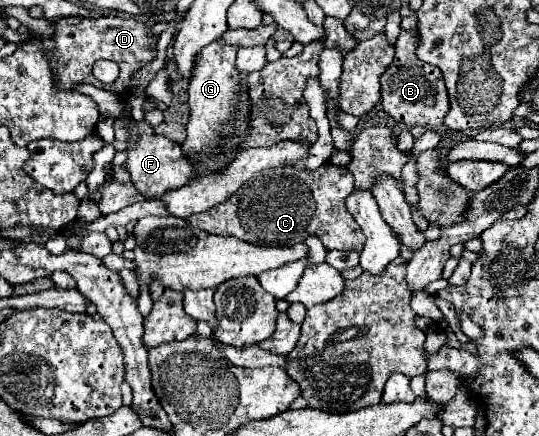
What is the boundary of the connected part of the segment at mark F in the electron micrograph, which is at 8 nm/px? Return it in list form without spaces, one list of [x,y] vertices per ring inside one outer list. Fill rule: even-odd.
[[[130,121],[130,131],[132,131],[132,137],[130,137],[128,149],[126,149],[128,151],[128,161],[124,165],[128,167],[134,185],[140,189],[140,193],[146,199],[160,199],[168,189],[178,189],[178,187],[188,183],[188,179],[194,173],[194,165],[182,153],[182,147],[176,141],[154,135],[152,127],[146,121],[142,121],[140,125]],[[138,135],[140,135],[140,141],[136,141]]]

